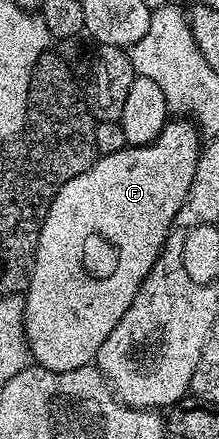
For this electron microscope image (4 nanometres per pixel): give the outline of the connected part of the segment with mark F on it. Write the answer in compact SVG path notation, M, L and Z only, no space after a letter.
M173 118L165 125L159 138L152 144L144 144L138 148L126 146L115 154L98 155L90 168L83 170L83 174L71 178L59 190L59 194L55 194L47 218L41 227L37 253L33 255L33 271L29 274L29 287L23 293L25 297L25 340L29 344L29 354L34 365L62 372L63 370L82 368L96 361L99 346L103 346L103 342L107 342L107 334L111 334L111 330L115 330L115 326L119 326L119 318L123 318L123 314L127 314L127 306L131 306L135 294L139 294L139 286L143 286L151 266L155 266L155 262L163 250L165 239L174 229L175 218L191 190L191 182L195 178L195 166L201 157L202 147L203 140L198 133L196 124L188 118Z

